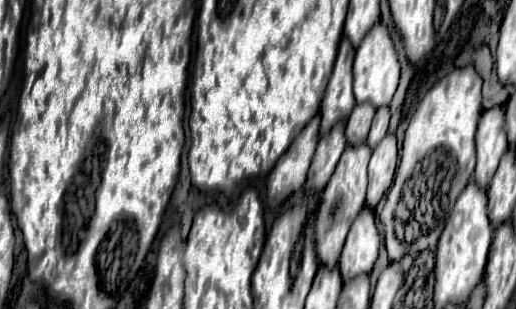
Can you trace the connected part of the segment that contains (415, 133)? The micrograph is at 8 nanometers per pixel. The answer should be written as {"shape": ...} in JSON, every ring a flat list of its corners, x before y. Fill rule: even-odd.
{"shape":[[464,66,464,68,456,68,452,70,448,76,444,76,442,80,438,80,420,100,408,130,404,134,404,144,402,144,402,158,398,164,398,170,394,174,394,182,390,186,390,190,386,192,384,198,384,207,380,220,384,224,384,244,390,260,400,260,406,254,406,244,400,242,394,234,394,208,400,200,400,192,402,186,406,184,406,180,410,178,416,162,432,152,438,146,448,146,450,150,456,152,458,158,458,174,456,174,456,190,450,192,450,200,454,200,466,186,468,178,474,172,474,132,476,132,476,124,480,120,482,114,482,98,480,98,480,88,482,88,482,78,476,74,474,66]]}

